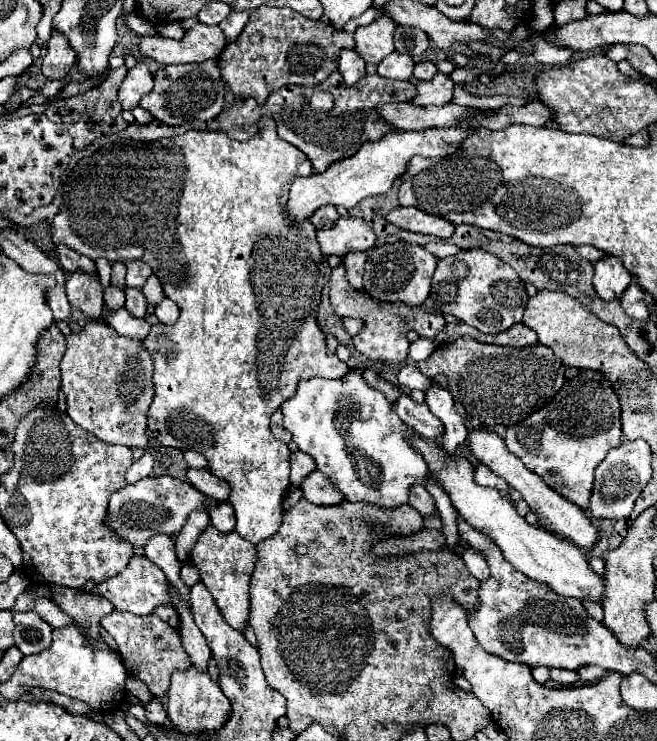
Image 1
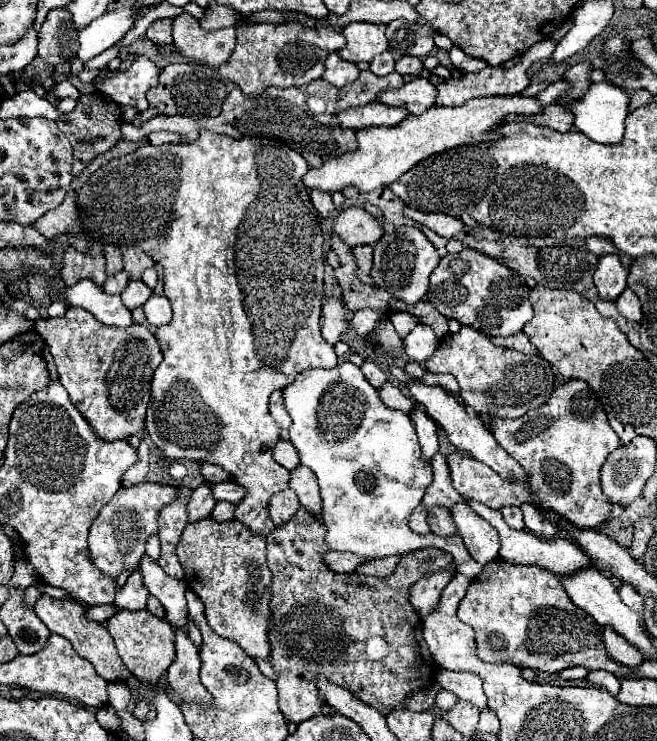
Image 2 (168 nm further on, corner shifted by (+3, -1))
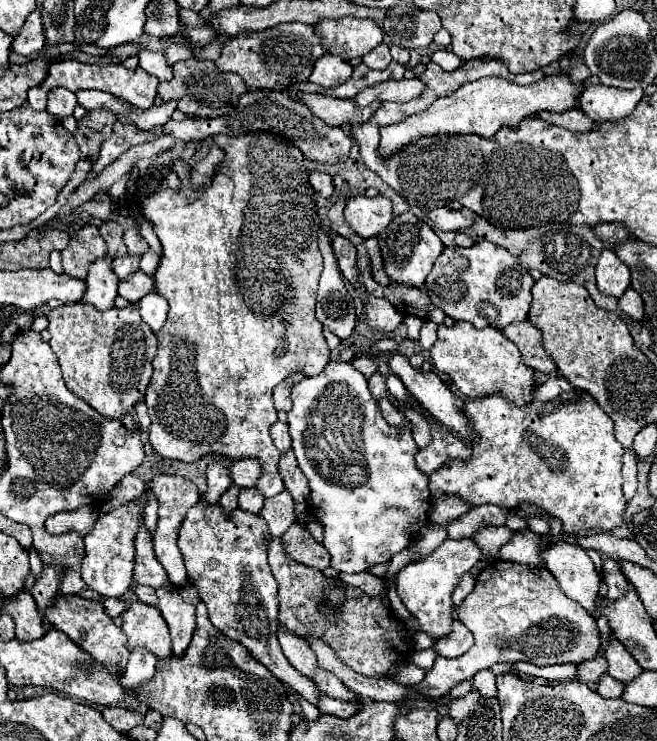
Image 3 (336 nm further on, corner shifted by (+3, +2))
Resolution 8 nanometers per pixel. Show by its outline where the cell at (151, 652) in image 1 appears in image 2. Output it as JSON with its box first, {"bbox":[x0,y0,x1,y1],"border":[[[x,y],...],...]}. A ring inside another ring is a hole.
{"bbox":[106,609,176,685],"border":[[[148,609],[140,611],[118,611],[106,623],[108,633],[114,637],[118,655],[122,657],[128,671],[144,681],[146,685],[156,685],[158,679],[168,671],[170,663],[176,657],[174,649],[174,629],[166,619],[154,617]]]}

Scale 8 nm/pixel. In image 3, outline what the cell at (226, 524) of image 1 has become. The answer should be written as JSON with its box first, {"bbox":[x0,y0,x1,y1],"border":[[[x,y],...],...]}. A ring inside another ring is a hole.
{"bbox":[220,486,238,516],"border":[[[230,486],[224,494],[222,494],[222,498],[220,498],[220,508],[222,508],[222,512],[226,514],[226,516],[230,516],[230,512],[234,510],[234,508],[238,508],[238,486]]]}

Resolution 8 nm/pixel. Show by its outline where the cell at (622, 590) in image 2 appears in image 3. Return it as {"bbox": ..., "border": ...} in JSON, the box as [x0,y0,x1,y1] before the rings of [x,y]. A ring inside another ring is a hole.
{"bbox":[602,560,630,598],"border":[[[604,560],[602,574],[604,574],[606,586],[608,586],[608,592],[606,592],[608,598],[622,598],[630,590],[626,576],[622,574],[622,570],[618,568],[618,564],[614,560]]]}

